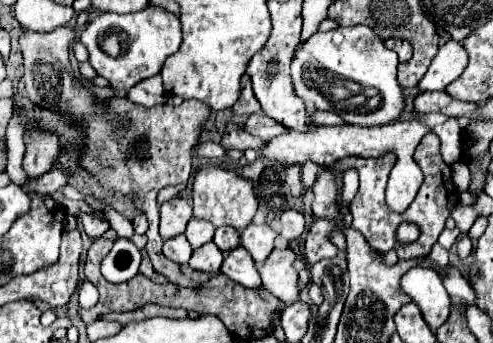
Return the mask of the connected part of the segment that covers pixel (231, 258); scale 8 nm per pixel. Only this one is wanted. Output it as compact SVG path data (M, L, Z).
M241 246L225 254L221 270L225 272L225 276L229 276L231 280L235 280L247 288L259 288L261 286L261 278L259 278L259 272L255 268L253 258Z

